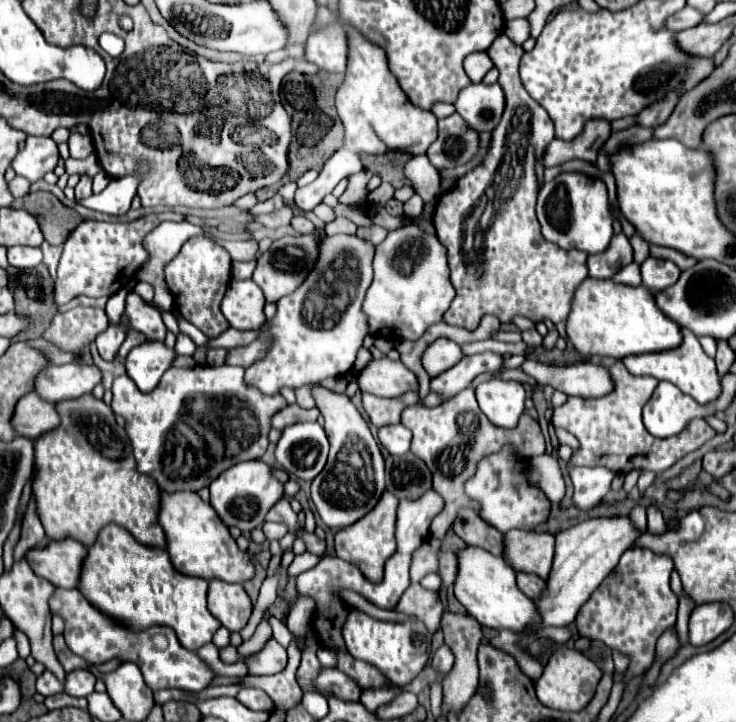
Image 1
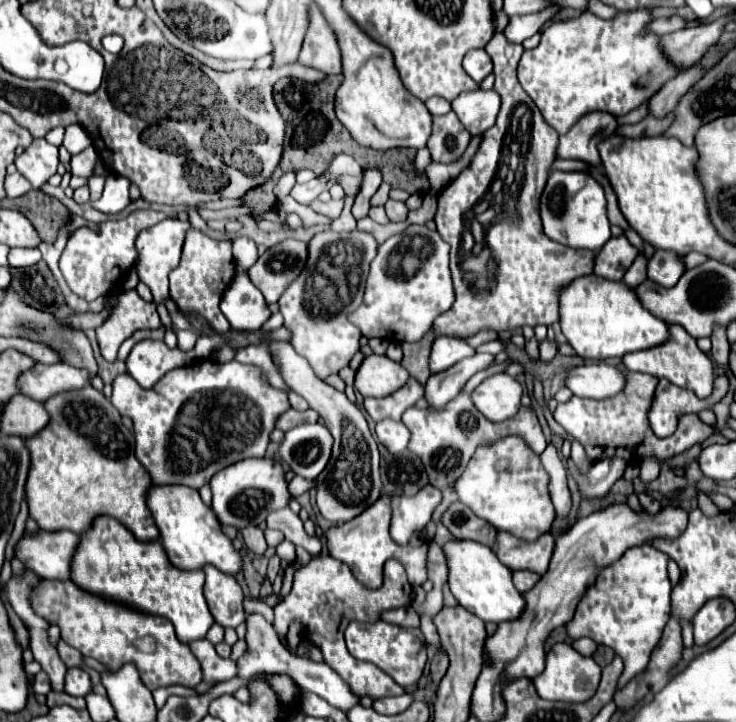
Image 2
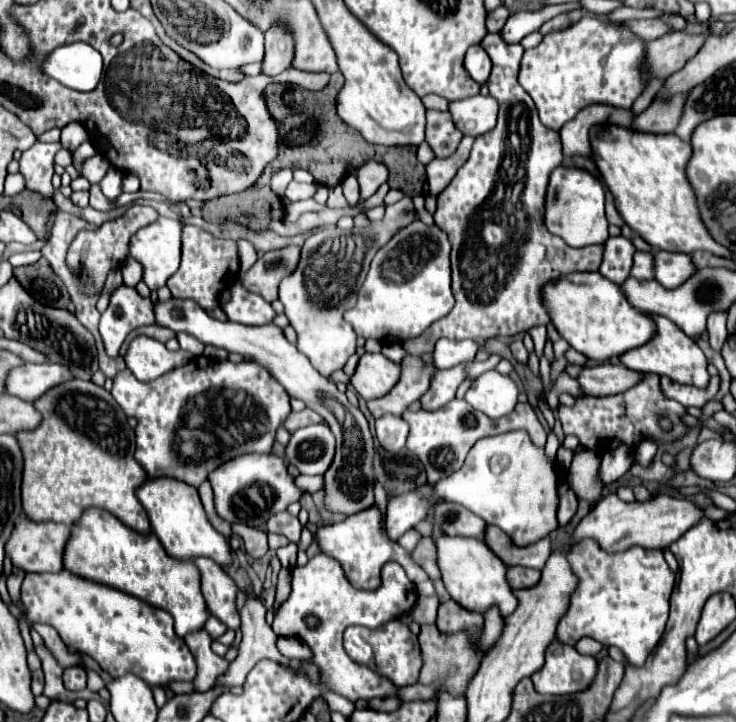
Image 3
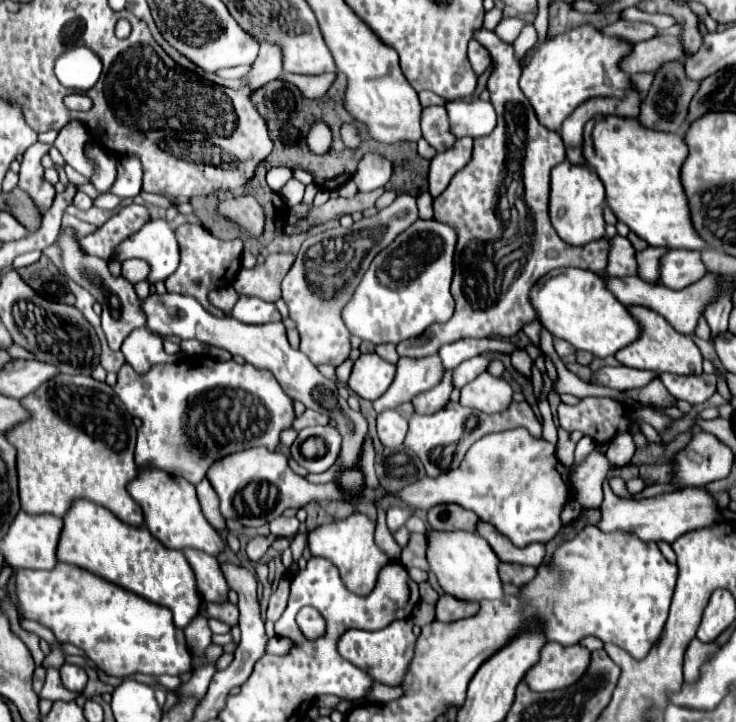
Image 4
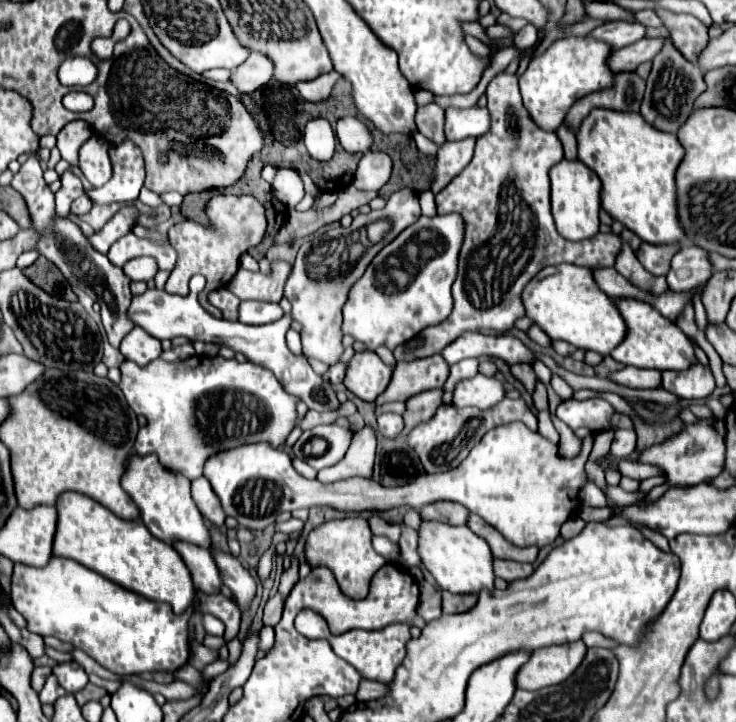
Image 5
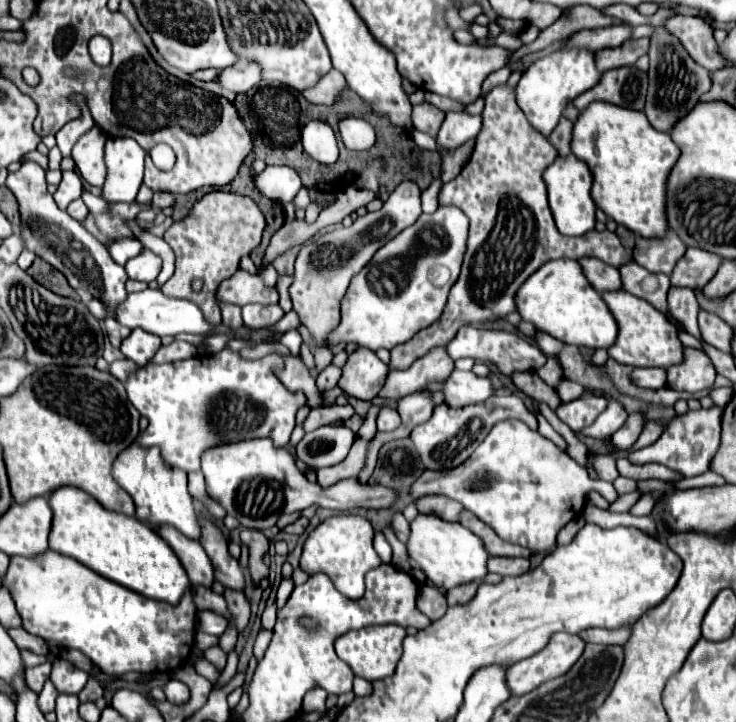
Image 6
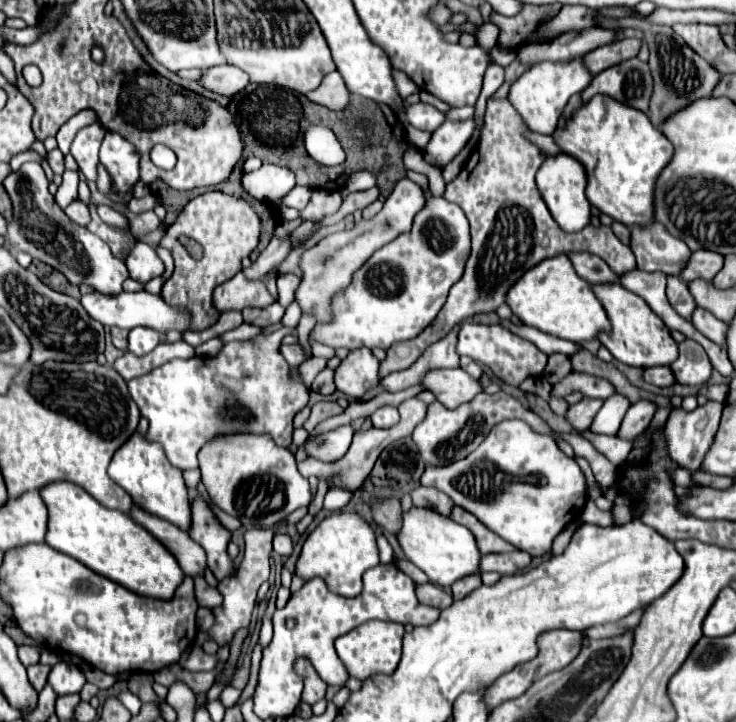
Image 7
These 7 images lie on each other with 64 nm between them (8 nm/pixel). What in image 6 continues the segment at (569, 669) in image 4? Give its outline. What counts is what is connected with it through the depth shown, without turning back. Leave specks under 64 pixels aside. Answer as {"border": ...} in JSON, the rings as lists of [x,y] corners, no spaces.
{"border":[[[552,634],[548,644],[538,654],[508,668],[506,684],[510,696],[522,696],[540,686],[544,680],[552,680],[568,672],[568,668],[572,668],[572,664],[576,664],[576,660],[582,656],[584,646],[584,640],[576,634]]]}

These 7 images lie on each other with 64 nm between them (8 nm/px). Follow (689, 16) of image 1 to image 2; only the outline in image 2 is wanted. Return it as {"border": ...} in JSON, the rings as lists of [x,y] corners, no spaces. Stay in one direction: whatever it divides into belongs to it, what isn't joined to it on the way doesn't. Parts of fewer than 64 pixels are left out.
{"border":[[[670,16],[670,18],[656,18],[652,20],[646,28],[656,34],[656,36],[662,36],[662,34],[670,34],[670,32],[676,32],[680,28],[684,28],[684,20],[680,16]]]}

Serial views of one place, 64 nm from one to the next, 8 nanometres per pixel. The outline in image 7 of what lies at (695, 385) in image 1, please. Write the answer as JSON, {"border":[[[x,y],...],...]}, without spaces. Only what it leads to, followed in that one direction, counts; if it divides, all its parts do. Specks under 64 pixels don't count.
{"border":[[[594,284],[592,292],[602,302],[608,320],[610,330],[600,332],[598,340],[614,354],[618,362],[640,366],[640,368],[652,368],[652,366],[670,366],[678,356],[678,344],[672,340],[670,330],[664,328],[664,322],[650,310],[650,306],[630,290],[624,290],[622,284]]]}

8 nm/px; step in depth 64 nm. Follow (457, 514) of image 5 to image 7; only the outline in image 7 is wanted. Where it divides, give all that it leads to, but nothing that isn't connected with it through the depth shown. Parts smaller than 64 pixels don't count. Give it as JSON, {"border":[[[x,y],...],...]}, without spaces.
{"border":[[[416,486],[412,492],[412,502],[414,506],[422,506],[422,508],[432,508],[444,516],[450,516],[452,510],[452,500],[448,500],[448,496],[436,488],[426,488],[426,486]]]}

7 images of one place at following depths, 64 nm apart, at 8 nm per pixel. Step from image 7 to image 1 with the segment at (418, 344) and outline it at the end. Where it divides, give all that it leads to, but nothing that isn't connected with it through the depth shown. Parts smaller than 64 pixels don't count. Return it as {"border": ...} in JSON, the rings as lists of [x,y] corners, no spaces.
{"border":[[[500,34],[488,48],[488,56],[500,72],[498,84],[504,90],[506,106],[500,122],[490,134],[488,154],[484,156],[482,164],[458,178],[454,188],[440,196],[432,218],[440,242],[448,248],[448,264],[452,272],[450,280],[456,288],[456,298],[452,300],[452,306],[446,310],[442,320],[450,326],[460,326],[466,330],[476,330],[482,316],[486,314],[496,316],[500,324],[510,324],[514,316],[530,318],[534,324],[542,320],[550,320],[554,324],[564,322],[572,304],[574,288],[588,276],[586,252],[562,250],[556,244],[544,240],[540,232],[540,222],[536,218],[536,198],[540,192],[536,162],[544,158],[546,146],[554,138],[554,128],[544,108],[540,108],[540,104],[536,104],[536,100],[532,100],[520,84],[518,64],[522,54],[522,46],[514,44],[506,34]]]}

